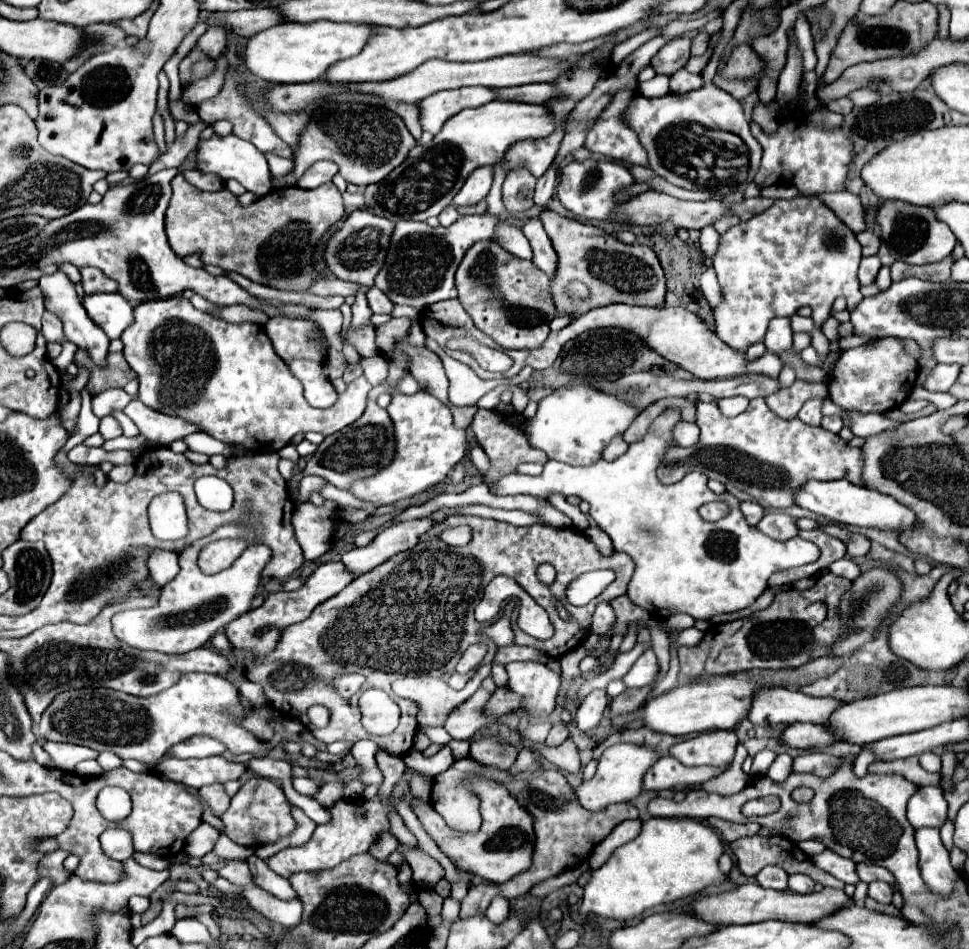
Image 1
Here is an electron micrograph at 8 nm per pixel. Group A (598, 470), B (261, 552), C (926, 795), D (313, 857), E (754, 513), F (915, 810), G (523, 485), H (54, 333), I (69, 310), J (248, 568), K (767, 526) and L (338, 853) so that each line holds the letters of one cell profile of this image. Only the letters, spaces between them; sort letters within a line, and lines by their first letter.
A G
B J
C F
D L
E
H
I
K

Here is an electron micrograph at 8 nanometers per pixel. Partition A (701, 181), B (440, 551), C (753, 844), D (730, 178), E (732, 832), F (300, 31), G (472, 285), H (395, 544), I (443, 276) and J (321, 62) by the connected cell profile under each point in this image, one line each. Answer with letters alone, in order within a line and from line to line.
A D
B
C
E
F J
G
H
I

